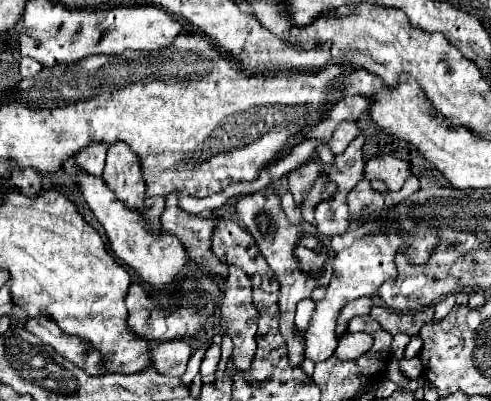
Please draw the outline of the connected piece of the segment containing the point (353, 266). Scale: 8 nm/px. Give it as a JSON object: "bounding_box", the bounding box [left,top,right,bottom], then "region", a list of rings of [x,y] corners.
{"bounding_box":[305,226,441,362],"region":[[[425,226],[417,234],[411,234],[411,232],[367,234],[367,236],[361,236],[359,240],[355,240],[345,250],[337,252],[335,262],[333,262],[331,282],[327,286],[325,296],[319,302],[315,302],[315,312],[313,312],[309,328],[305,332],[305,356],[313,362],[323,362],[323,360],[327,360],[327,356],[333,356],[333,352],[337,348],[335,328],[337,328],[337,318],[341,314],[341,308],[351,300],[375,294],[379,290],[379,286],[383,282],[387,282],[387,278],[395,280],[397,266],[393,260],[395,260],[397,252],[403,252],[411,264],[427,264],[429,256],[433,254],[433,250],[439,244],[441,244],[441,240],[439,240],[435,228]]]}

